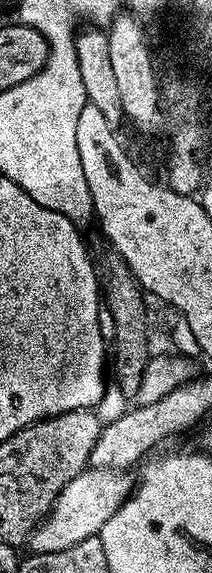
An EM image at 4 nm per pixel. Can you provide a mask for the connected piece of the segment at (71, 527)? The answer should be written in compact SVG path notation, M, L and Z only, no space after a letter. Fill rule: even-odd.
M89 467L69 482L58 494L58 498L54 502L52 511L48 513L48 517L42 521L39 528L35 528L31 538L27 542L27 547L32 552L53 552L54 550L66 550L70 546L78 546L78 542L86 542L86 538L91 536L99 536L100 531L106 526L106 522L110 522L110 518L114 518L114 514L128 500L134 491L134 483L128 477L129 473L123 468L94 468Z

